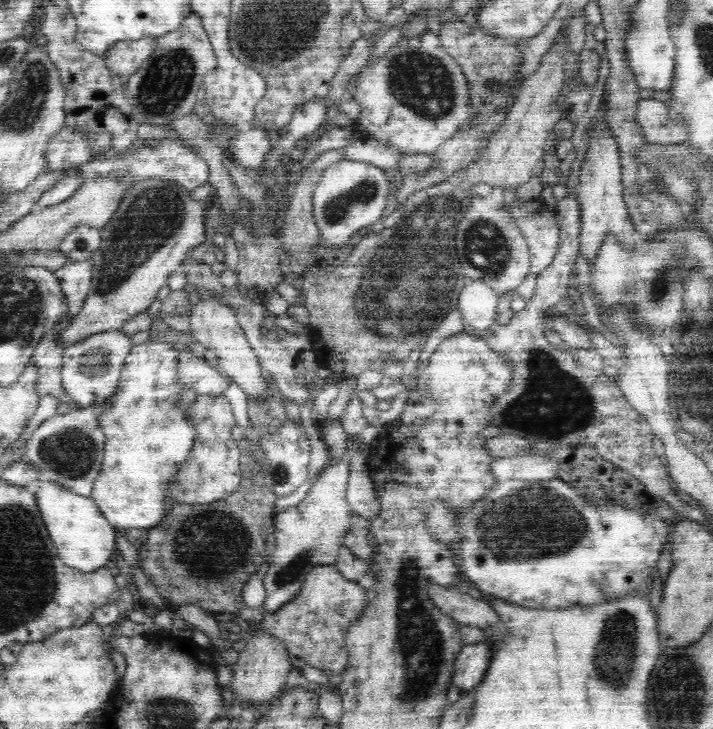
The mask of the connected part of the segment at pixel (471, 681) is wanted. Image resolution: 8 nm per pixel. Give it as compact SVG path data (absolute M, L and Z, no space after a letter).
M486 639L486 642L463 646L454 668L452 684L456 688L460 688L464 693L479 684L486 674L494 645Z

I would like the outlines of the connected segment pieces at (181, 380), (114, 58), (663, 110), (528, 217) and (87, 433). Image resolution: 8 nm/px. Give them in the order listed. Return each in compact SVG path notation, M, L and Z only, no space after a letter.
M177 351L178 385L182 391L194 390L198 395L223 395L232 380L206 365L201 353Z
M152 37L120 40L105 52L106 66L110 72L127 80L134 72L138 72L138 68L151 56L156 45L157 39Z
M642 99L635 112L643 138L650 144L676 144L685 142L687 124L679 118L669 118L667 102Z
M504 188L498 196L509 208L511 217L527 240L531 262L530 272L536 275L542 274L554 260L559 248L560 227L555 220L555 211L547 210L541 199L517 203L514 201L515 193L516 188Z
M104 399L98 403L93 403L88 407L79 407L71 410L69 414L56 414L45 420L34 430L32 438L23 446L25 448L25 458L30 458L30 464L36 466L40 472L40 481L52 481L59 483L64 488L76 492L79 496L91 498L94 482L102 470L102 462L104 460L105 435L99 427L98 416L107 412L107 405L111 400Z

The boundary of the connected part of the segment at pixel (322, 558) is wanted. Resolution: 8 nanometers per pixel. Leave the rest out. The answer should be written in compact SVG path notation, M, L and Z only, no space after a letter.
M346 448L340 462L329 463L317 475L306 498L294 508L277 514L274 520L275 552L270 557L263 583L266 600L265 613L276 612L289 603L302 588L306 577L316 566L334 565L344 545L344 536L350 530L352 509L347 504L346 491L349 479L349 451Z

